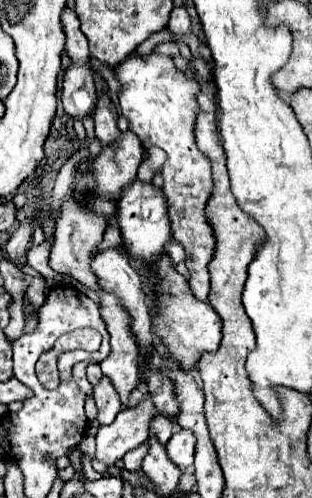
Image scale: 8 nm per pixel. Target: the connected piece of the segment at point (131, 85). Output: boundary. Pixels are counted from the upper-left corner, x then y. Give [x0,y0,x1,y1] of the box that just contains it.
[114,54,216,298]

